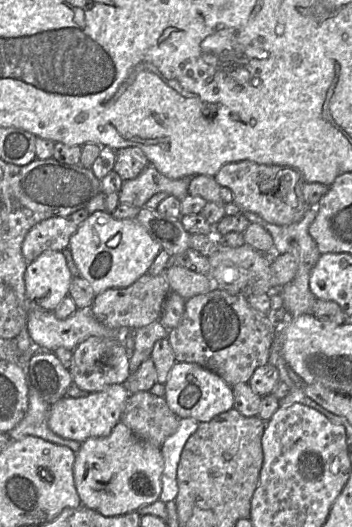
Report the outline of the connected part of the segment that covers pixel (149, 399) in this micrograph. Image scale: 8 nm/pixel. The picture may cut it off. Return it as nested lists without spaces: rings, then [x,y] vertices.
[[[150,391],[130,394],[120,418],[137,437],[160,448],[177,431],[180,420],[164,397]]]

